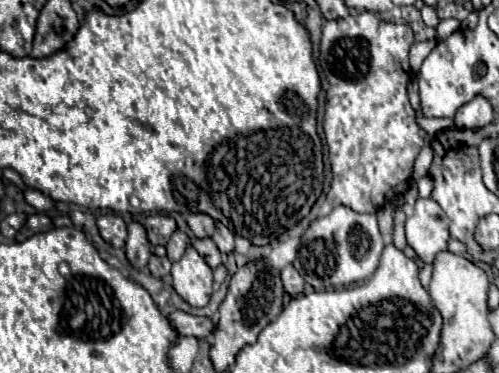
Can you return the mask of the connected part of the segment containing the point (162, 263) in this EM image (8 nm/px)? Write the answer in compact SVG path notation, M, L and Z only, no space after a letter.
M152 252L150 262L148 262L148 268L150 268L150 272L152 272L156 278L164 278L164 276L170 274L170 260L168 260L166 256L156 256L156 254Z

